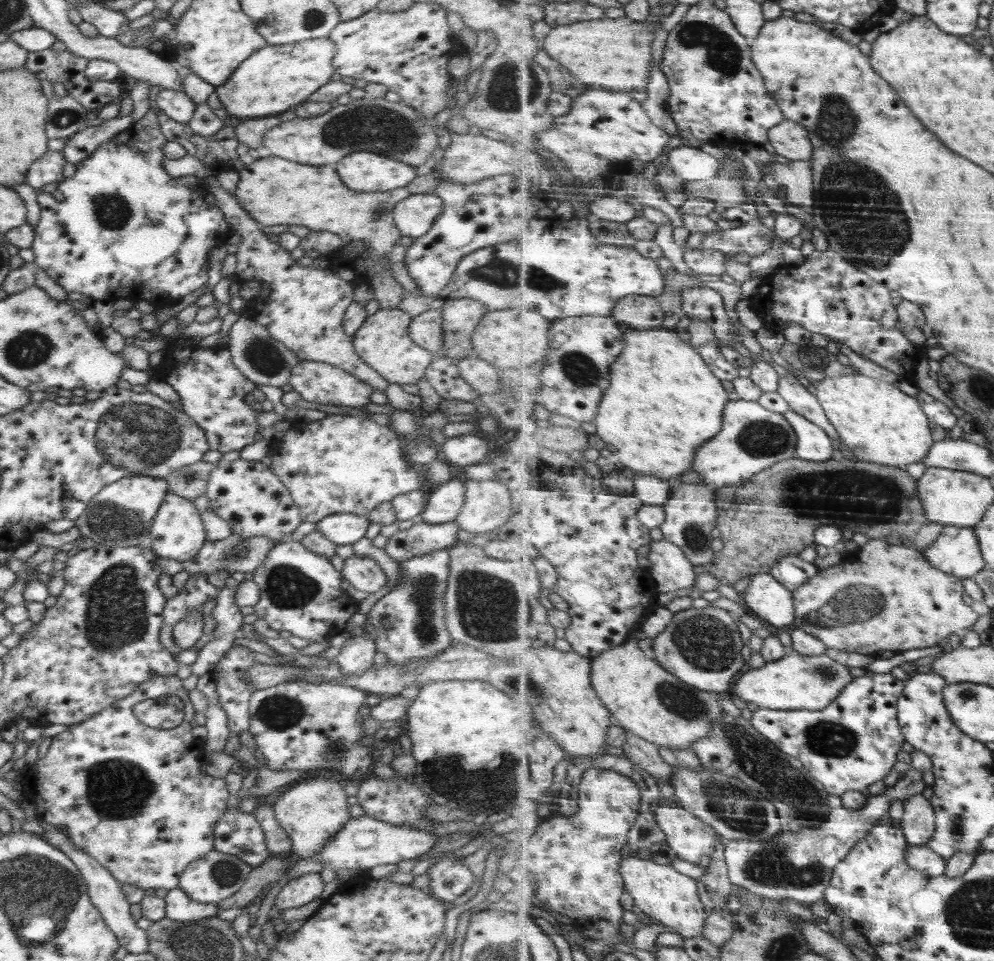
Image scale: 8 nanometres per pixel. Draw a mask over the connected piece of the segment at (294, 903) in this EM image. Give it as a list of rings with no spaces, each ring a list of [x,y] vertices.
[[[303,874],[289,881],[278,893],[274,902],[275,910],[282,912],[290,907],[298,907],[319,898],[325,883],[320,874]]]

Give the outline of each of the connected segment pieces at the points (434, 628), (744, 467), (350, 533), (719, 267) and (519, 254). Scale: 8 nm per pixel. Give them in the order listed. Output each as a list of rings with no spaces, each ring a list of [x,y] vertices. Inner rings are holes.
[[[447,549],[436,550],[414,556],[410,560],[400,561],[400,571],[404,575],[400,584],[380,598],[366,614],[366,622],[377,629],[374,636],[377,652],[384,652],[387,662],[394,663],[394,665],[406,665],[412,659],[424,659],[424,657],[436,655],[450,646],[453,640],[445,624],[446,610],[444,610],[449,575],[449,551]]]
[[[740,398],[731,401],[725,411],[725,424],[716,438],[708,440],[694,462],[696,470],[708,486],[742,484],[774,464],[797,457],[799,436],[786,415],[766,408],[760,401]]]
[[[332,514],[316,523],[316,530],[337,545],[354,544],[364,537],[370,521],[366,516]]]
[[[696,246],[687,248],[684,254],[687,266],[698,275],[719,275],[727,274],[726,261],[729,256],[720,250]]]
[[[580,218],[580,236],[574,228],[546,228],[542,220],[536,222],[532,236],[516,238],[508,244],[480,248],[464,256],[455,267],[443,295],[447,299],[474,299],[484,303],[490,311],[504,309],[532,309],[553,321],[572,316],[613,316],[615,304],[628,295],[660,297],[666,290],[660,261],[643,256],[635,247],[603,244],[592,233],[591,222]]]

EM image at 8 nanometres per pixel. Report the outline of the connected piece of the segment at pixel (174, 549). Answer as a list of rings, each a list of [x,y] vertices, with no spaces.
[[[170,492],[162,500],[162,504],[160,504],[160,508],[158,508],[158,512],[152,520],[150,530],[152,550],[157,556],[168,558],[168,560],[178,560],[178,562],[192,560],[207,541],[203,520],[194,502],[175,496]]]

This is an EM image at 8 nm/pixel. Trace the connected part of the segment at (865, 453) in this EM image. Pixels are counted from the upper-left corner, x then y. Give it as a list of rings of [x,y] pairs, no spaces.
[[[860,372],[828,377],[817,386],[817,395],[856,460],[908,468],[914,462],[924,462],[935,446],[934,423],[918,398],[884,379]]]

